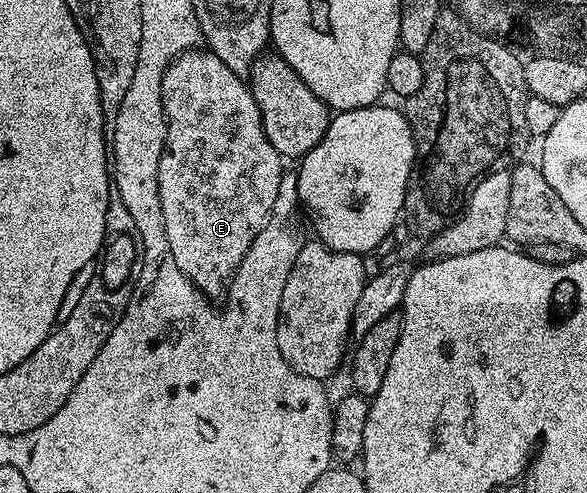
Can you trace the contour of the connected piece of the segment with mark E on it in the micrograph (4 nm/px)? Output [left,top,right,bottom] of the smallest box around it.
[158,49,284,297]

